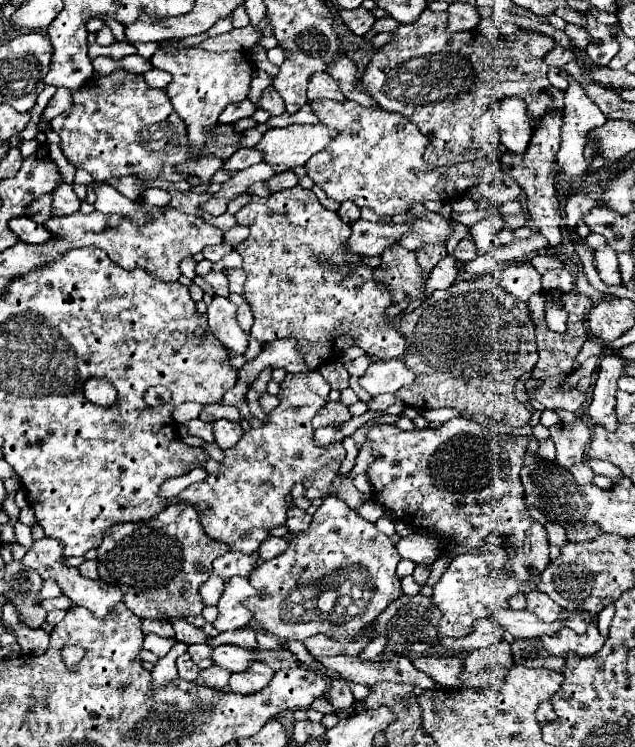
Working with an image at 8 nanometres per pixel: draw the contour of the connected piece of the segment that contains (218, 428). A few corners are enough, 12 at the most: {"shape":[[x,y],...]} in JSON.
{"shape":[[215,421],[215,443],[231,449],[243,435],[241,425]]}

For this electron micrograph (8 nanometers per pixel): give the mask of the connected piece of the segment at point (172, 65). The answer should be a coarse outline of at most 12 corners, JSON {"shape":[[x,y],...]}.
{"shape":[[157,51],[197,157],[225,105],[247,99],[243,51]]}

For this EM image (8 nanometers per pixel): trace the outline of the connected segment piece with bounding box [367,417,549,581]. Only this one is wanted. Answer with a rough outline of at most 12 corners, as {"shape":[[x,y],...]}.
{"shape":[[457,417],[377,425],[373,497],[479,553],[511,545],[519,581],[549,565],[519,471],[525,437]]}

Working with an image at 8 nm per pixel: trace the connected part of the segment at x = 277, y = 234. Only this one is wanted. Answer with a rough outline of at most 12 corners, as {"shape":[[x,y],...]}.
{"shape":[[297,185],[235,213],[251,231],[249,333],[311,371],[405,339],[351,225]]}

